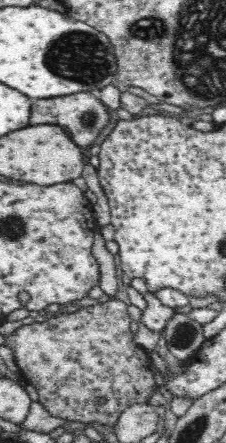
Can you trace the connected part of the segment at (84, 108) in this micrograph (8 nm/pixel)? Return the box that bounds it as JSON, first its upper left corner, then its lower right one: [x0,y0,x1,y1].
[30,93,108,150]

